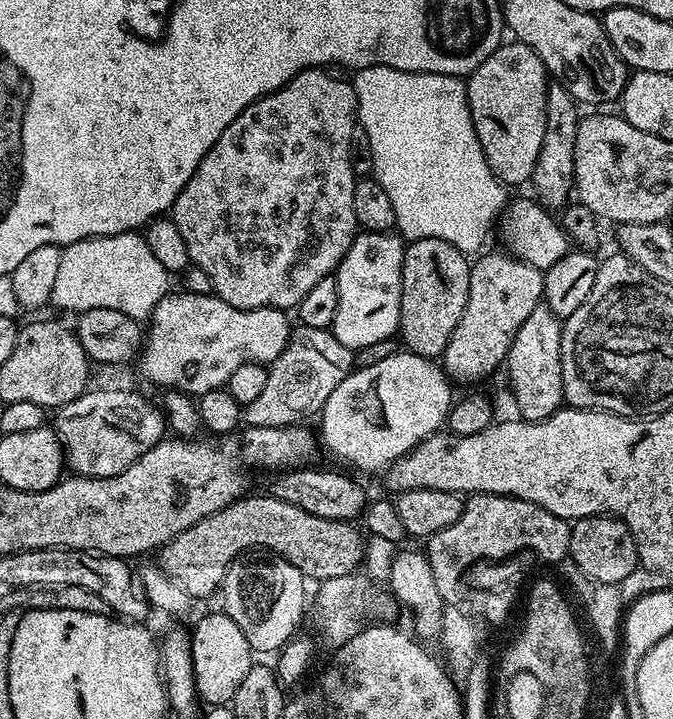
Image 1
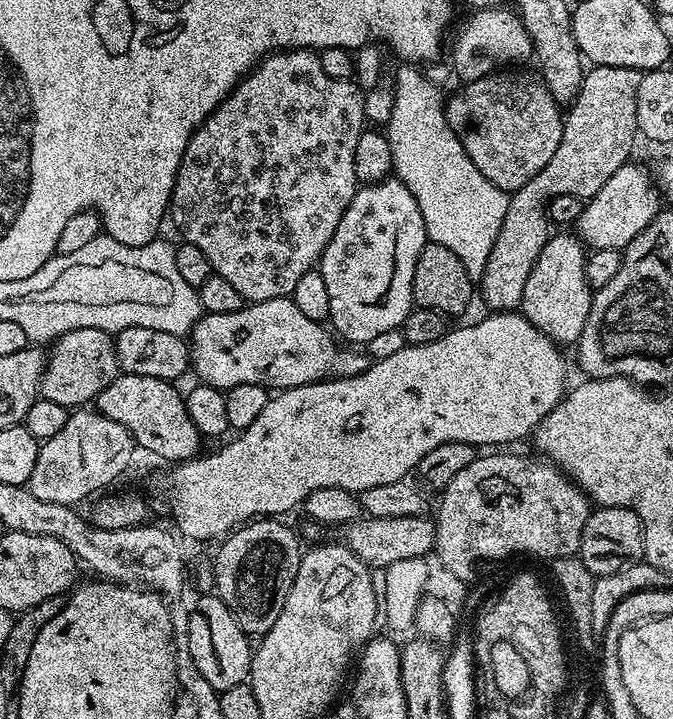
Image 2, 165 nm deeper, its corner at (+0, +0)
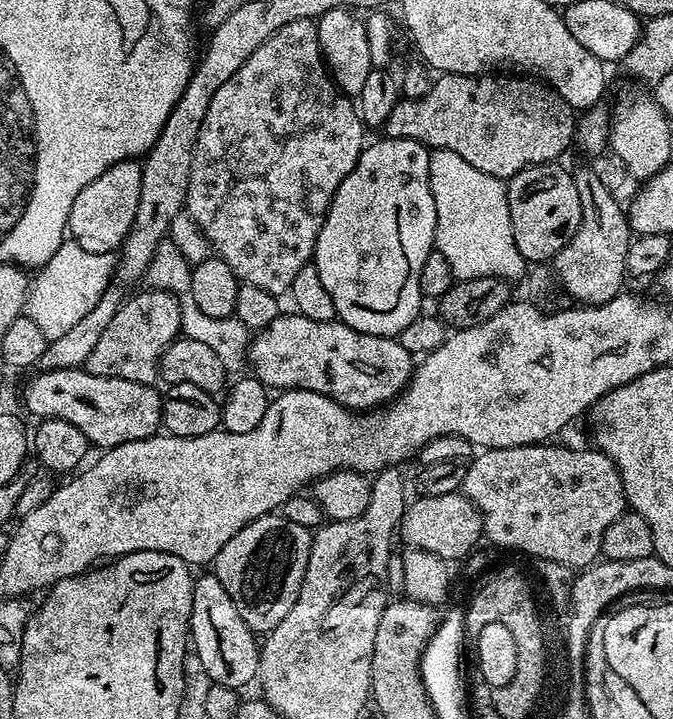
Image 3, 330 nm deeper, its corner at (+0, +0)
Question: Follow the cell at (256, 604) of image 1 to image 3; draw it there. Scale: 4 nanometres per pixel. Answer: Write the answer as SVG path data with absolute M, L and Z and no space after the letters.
M269 514L251 520L220 548L214 561L214 574L218 582L226 586L226 594L230 594L234 606L238 606L242 622L246 622L253 632L267 634L290 614L290 606L294 606L302 590L311 545L309 529L297 526L279 514Z

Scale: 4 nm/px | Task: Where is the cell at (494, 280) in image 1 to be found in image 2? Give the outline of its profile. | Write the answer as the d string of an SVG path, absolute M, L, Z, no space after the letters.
M597 64L589 67L587 71L585 71L584 81L578 90L578 94L573 98L572 103L567 105L566 111L563 113L564 129L562 130L562 142L558 142L558 150L554 150L554 155L550 157L550 162L546 162L546 166L542 166L542 170L538 170L538 174L534 174L534 178L530 178L530 182L526 182L526 186L522 186L508 197L506 218L502 218L502 230L498 230L498 238L494 238L494 250L490 250L490 258L486 258L486 270L478 278L479 295L480 292L484 295L485 302L490 306L489 309L498 312L519 309L520 299L526 290L526 278L530 278L530 270L534 270L534 262L538 262L538 254L542 254L542 246L546 246L550 235L548 203L562 194L570 194L586 202L591 196L598 194L598 190L602 190L602 186L606 186L606 182L610 182L610 177L614 175L614 170L618 170L622 165L629 163L631 156L628 155L632 152L632 143L638 140L638 133L636 131L636 127L638 126L638 82L640 81L641 75L642 73L639 72L637 68L606 66L605 64Z

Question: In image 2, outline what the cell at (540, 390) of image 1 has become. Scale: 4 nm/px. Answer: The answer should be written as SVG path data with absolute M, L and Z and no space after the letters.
M549 235L546 246L542 246L542 254L538 254L538 262L534 262L534 270L530 270L530 278L526 278L526 290L522 294L519 307L519 311L538 331L546 333L561 346L572 346L579 341L594 295L586 278L585 245L575 235L572 236Z

